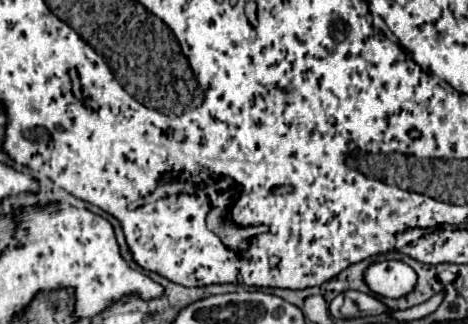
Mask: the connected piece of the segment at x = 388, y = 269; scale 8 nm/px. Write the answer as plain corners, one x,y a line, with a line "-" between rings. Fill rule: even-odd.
385,260
385,262
375,262
367,268
365,282
379,296
403,298
415,288
417,274
405,262

